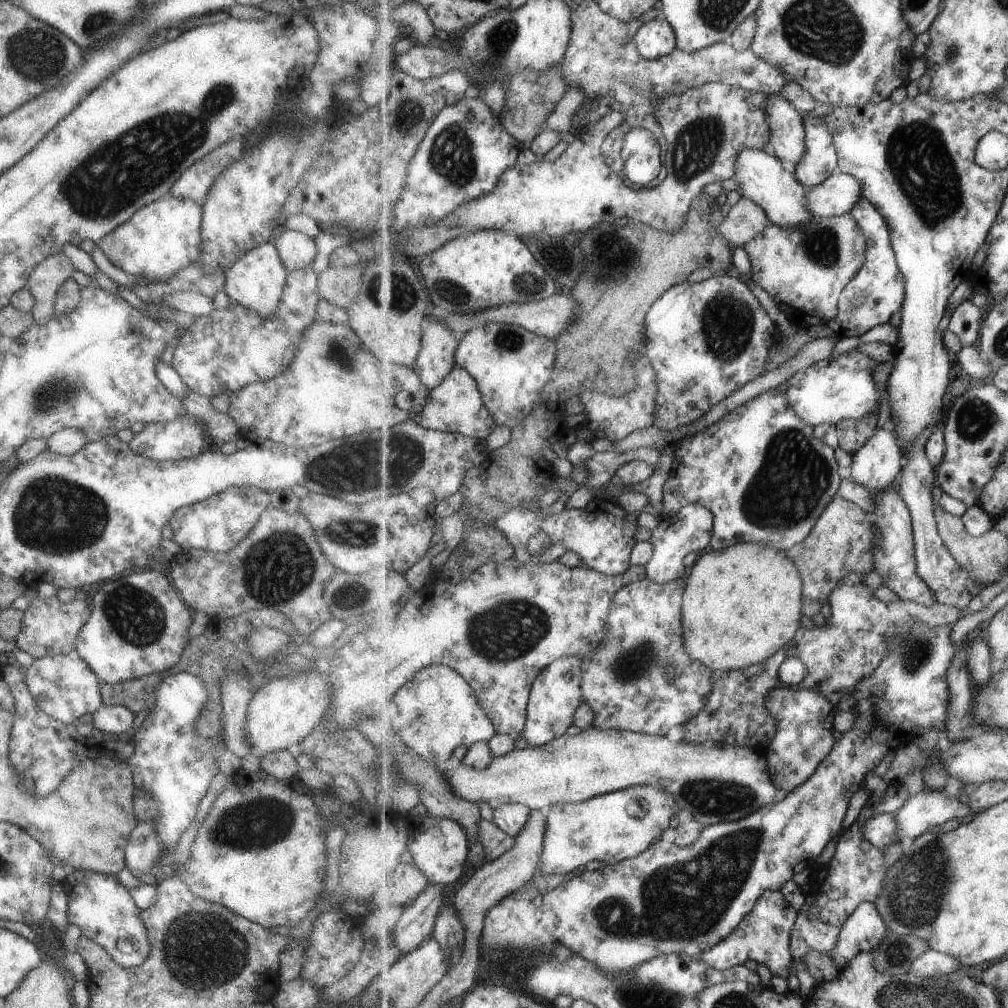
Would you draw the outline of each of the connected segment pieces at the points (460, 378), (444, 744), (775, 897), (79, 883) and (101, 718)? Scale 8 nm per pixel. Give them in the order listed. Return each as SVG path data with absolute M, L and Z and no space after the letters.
M461 367L453 369L439 386L430 389L430 399L417 420L428 429L461 433L477 439L487 438L495 430L495 426L498 426L492 413L485 406L477 380Z
M431 665L421 670L409 684L400 688L391 704L401 708L403 714L403 726L395 730L397 734L417 757L422 756L434 765L449 760L457 746L469 749L472 744L489 742L498 734L475 689L460 672L447 665Z
M764 892L757 901L756 907L745 917L739 928L712 949L698 955L696 960L719 970L727 970L737 965L747 964L749 960L755 960L759 965L768 968L773 976L779 976L787 982L791 976L791 966L794 964L790 942L799 911L789 904L783 892Z
M73 869L59 885L66 894L67 924L75 924L81 937L104 948L121 966L133 968L146 959L150 946L140 910L135 907L129 889L117 880L116 875Z
M102 705L91 718L92 728L108 735L123 735L130 730L134 714L121 705Z

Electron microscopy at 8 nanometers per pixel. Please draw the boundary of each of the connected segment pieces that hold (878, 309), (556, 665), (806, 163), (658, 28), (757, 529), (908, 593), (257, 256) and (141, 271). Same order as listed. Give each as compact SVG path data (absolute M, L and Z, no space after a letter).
M865 197L860 200L851 214L866 234L868 250L864 267L840 295L837 316L827 323L839 338L863 336L871 328L888 323L893 318L893 314L897 314L903 308L906 299L905 277L896 259L886 218L876 205Z
M561 657L552 662L536 678L532 686L528 704L528 719L523 738L532 747L549 744L556 738L567 735L567 730L574 725L576 712L584 702L582 691L582 660L579 657Z
M813 112L803 113L802 116L805 117L807 150L794 173L806 190L810 191L839 171L839 157L826 120Z
M660 15L645 23L633 38L639 52L651 60L667 56L678 48L678 38L673 25Z
M781 389L770 390L760 394L756 399L739 405L713 426L705 428L705 430L702 430L695 436L685 436L674 445L674 448L672 468L668 479L663 485L663 516L676 515L681 509L690 504L703 505L705 508L708 508L714 514L714 535L710 547L716 551L725 550L741 543L769 543L775 548L787 552L792 546L803 543L805 538L816 527L822 512L825 512L825 509L837 496L845 475L845 472L841 470L838 464L835 449L816 437L814 426L807 425L805 419L796 413L786 390L782 391Z
M896 486L882 493L875 492L874 497L876 498L876 512L873 514L873 520L878 528L874 548L875 571L882 576L883 584L895 592L900 600L915 601L920 605L932 607L937 600L918 572L912 512L909 505Z
M265 241L244 252L224 272L221 290L230 301L237 303L251 312L257 313L261 318L272 317L279 304L282 288L287 271L283 268L277 251L271 241Z
M167 192L138 208L124 223L100 238L96 242L97 248L113 266L126 274L149 281L168 281L200 254L201 211L202 207L197 202Z

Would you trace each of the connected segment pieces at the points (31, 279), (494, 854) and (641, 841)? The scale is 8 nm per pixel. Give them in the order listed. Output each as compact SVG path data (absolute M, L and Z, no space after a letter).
M53 253L38 262L27 275L24 286L34 300L30 315L32 321L42 324L52 316L55 293L65 279L75 270L62 253Z
M482 819L476 835L476 841L484 848L486 862L494 861L511 850L516 844L516 838L509 836L495 823Z
M643 785L627 787L626 789L596 796L595 798L577 804L556 804L548 814L548 829L542 850L537 874L565 874L579 872L586 862L599 860L602 866L614 865L625 859L632 859L644 853L661 840L663 832L674 825L673 816L679 812L676 796L663 787Z

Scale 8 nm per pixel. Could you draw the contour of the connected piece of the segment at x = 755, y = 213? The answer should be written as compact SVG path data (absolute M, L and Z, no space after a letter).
M742 196L720 224L719 232L733 248L737 248L744 247L769 225L770 220L765 209L752 198Z

